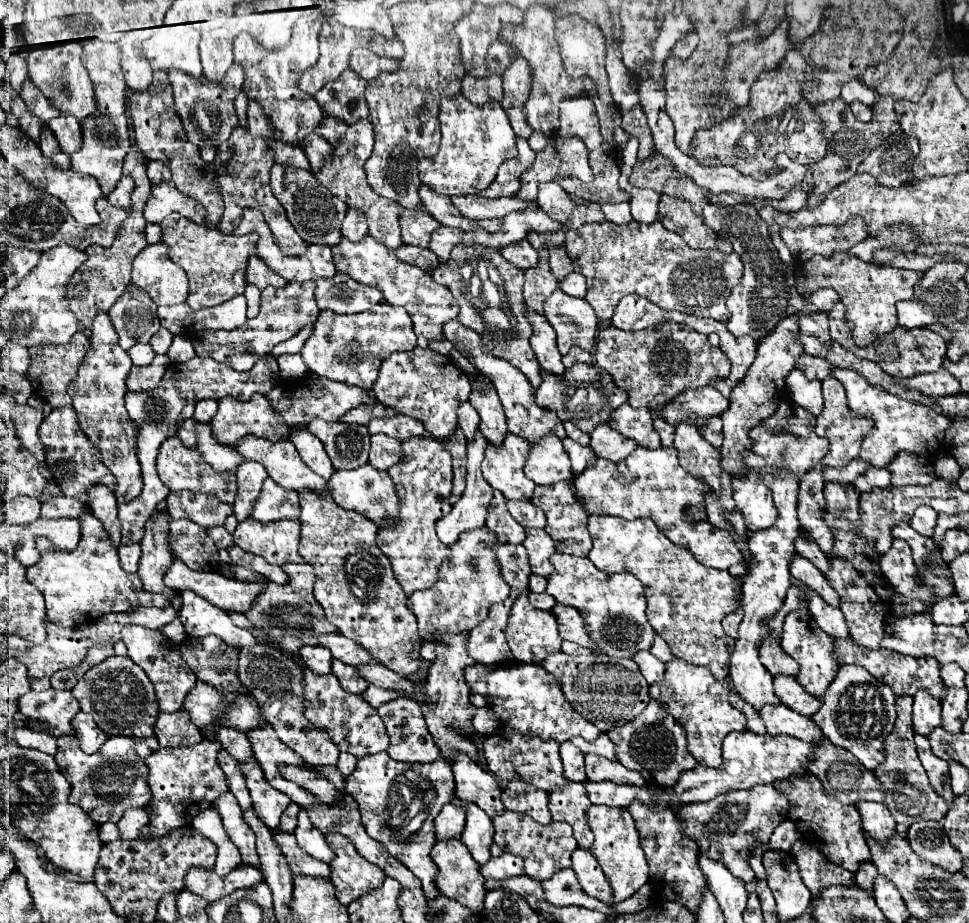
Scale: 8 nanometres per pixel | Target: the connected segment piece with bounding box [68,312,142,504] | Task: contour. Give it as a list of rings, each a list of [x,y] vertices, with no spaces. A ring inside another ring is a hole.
[[[98,312],[90,328],[90,348],[78,366],[78,376],[68,384],[80,428],[100,450],[102,464],[116,476],[118,504],[134,500],[142,492],[142,474],[136,458],[136,426],[132,424],[126,408],[124,394],[128,392],[124,380],[132,368],[132,360],[118,344],[118,334],[110,322],[108,312]]]

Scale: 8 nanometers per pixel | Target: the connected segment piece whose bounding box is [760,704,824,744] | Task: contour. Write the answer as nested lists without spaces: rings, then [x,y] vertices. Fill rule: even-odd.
[[[784,704],[764,706],[760,710],[760,716],[766,722],[768,734],[788,734],[788,736],[794,736],[798,740],[812,742],[812,744],[824,740],[824,734],[820,730],[820,726],[812,718],[800,716],[798,712],[790,710]]]

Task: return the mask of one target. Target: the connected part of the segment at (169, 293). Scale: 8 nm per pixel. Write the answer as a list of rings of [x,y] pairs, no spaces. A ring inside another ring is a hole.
[[[156,242],[136,256],[132,264],[132,284],[146,290],[158,306],[180,304],[188,298],[188,276],[180,266],[172,264],[164,242]]]

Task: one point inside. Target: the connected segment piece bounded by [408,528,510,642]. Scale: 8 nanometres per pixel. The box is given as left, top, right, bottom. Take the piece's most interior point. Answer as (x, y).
(470, 582)

